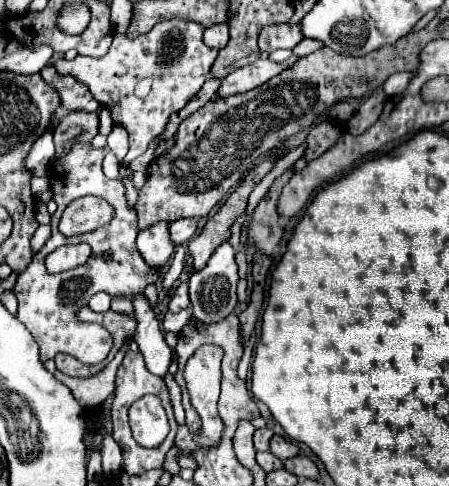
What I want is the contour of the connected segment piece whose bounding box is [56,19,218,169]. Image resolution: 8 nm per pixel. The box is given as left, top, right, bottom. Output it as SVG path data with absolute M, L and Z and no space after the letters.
M168 19L136 39L128 39L124 33L114 31L112 47L104 57L78 55L72 61L56 61L60 73L86 83L94 99L110 109L114 125L128 131L130 151L124 157L126 169L130 169L130 161L142 155L148 143L164 131L170 113L182 109L204 85L218 51L204 45L202 33L204 27L200 23Z

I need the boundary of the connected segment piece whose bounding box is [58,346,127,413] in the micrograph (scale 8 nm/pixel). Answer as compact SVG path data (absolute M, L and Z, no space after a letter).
M121 347L118 353L116 353L116 357L106 365L106 369L102 369L98 375L94 375L90 379L72 379L72 377L68 377L64 373L62 373L62 377L58 377L74 393L74 397L78 399L78 403L82 405L85 413L100 407L100 403L104 403L110 397L108 393L114 391L116 369L120 367L126 352L127 347Z

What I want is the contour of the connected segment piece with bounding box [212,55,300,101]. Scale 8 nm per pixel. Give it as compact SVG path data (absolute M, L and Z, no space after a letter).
M292 55L290 59L286 59L286 61L282 61L282 63L270 61L270 59L258 59L258 61L254 61L252 65L240 67L240 69L228 73L228 77L222 79L222 85L220 85L218 93L212 97L212 101L226 99L226 97L238 95L238 93L248 93L248 91L264 85L264 83L270 81L272 77L280 75L282 71L294 67L294 63L296 63L298 59L300 59L300 57L296 57L296 55Z

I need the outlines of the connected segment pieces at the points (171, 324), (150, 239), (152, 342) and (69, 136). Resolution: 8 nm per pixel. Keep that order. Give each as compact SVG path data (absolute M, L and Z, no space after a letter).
M184 309L179 313L172 313L167 311L162 319L162 325L164 325L164 331L172 331L172 333L180 333L180 329L188 323L192 313L189 309Z
M162 221L162 223L156 223L154 227L138 231L136 247L150 267L158 269L158 267L166 265L174 253L174 245L172 245L170 233L168 233L168 223Z
M138 293L132 299L134 305L134 315L136 315L136 333L134 333L134 341L140 347L140 353L144 355L146 367L150 373L158 375L158 377L166 377L168 367L172 363L172 351L164 341L164 333L160 329L160 323L148 303L148 299Z
M72 111L64 115L54 129L56 157L66 153L70 141L92 141L98 133L98 115L88 111Z

